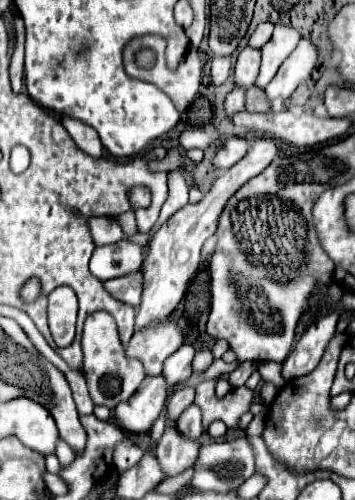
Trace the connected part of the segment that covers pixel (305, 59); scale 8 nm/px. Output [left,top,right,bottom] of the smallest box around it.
[265,39,317,101]

